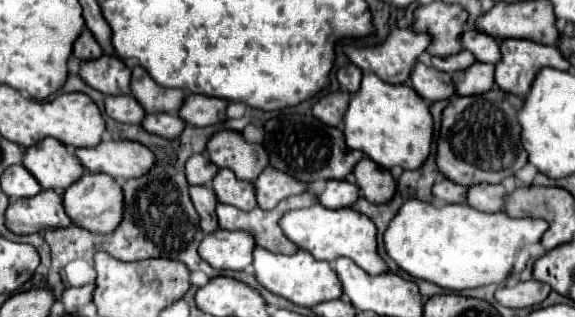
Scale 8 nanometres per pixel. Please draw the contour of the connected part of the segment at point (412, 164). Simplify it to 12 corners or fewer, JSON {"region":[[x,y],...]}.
{"region":[[365,73],[345,141],[377,165],[419,169],[433,117],[409,85]]}

